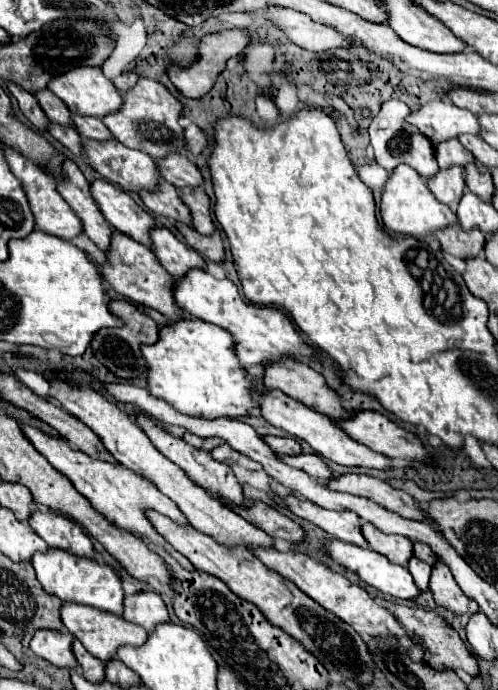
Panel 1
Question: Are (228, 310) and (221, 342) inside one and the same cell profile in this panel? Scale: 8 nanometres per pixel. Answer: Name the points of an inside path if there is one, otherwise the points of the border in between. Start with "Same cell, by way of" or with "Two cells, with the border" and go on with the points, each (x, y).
Two cells, with the border (199, 318), (205, 320), (205, 322), (212, 322), (231, 334), (235, 341), (232, 349), (235, 351), (235, 356), (239, 359), (240, 363)

